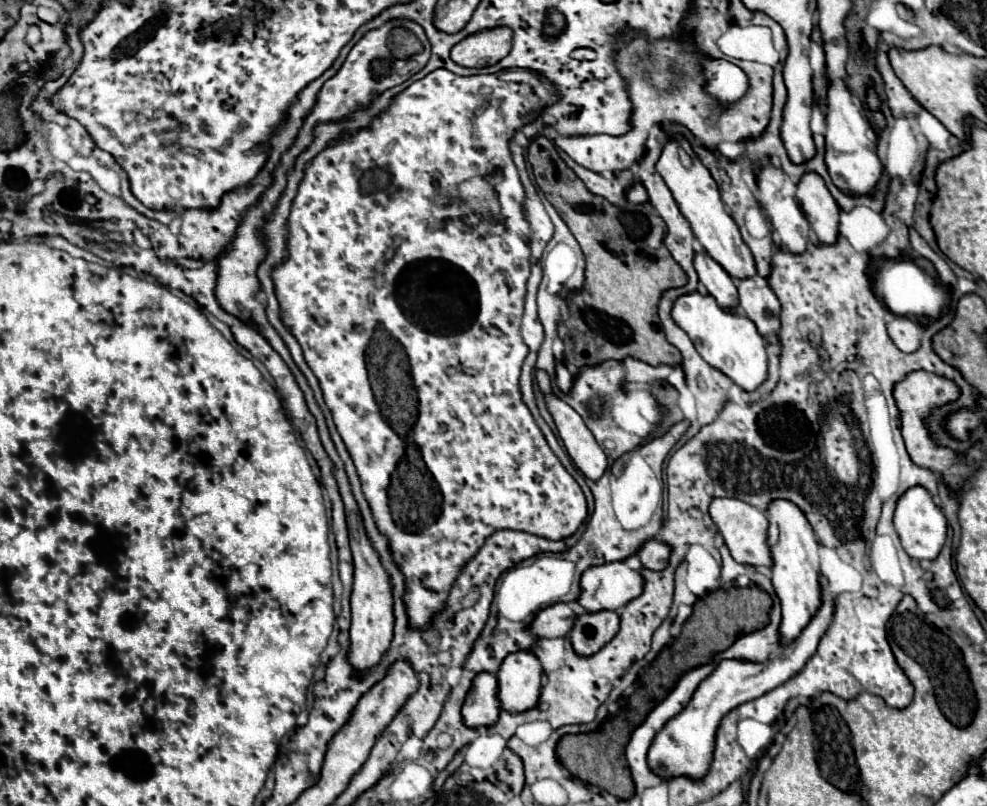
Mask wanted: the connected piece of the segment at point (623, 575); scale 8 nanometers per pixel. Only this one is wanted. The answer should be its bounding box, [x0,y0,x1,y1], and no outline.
[577,561,643,613]

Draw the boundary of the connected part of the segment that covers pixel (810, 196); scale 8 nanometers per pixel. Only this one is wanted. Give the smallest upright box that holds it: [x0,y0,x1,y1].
[797,173,839,245]

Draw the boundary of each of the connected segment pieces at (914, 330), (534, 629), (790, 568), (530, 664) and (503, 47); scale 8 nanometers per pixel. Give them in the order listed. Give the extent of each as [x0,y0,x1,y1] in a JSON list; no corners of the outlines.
[[887,317,921,353],[529,603,577,638],[765,499,821,645],[497,651,543,713],[451,27,511,67]]

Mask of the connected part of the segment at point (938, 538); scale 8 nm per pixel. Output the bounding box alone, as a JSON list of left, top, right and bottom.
[895,487,947,561]

